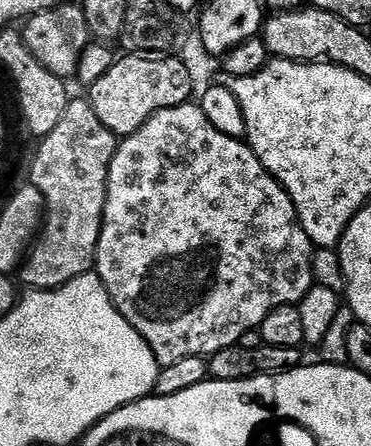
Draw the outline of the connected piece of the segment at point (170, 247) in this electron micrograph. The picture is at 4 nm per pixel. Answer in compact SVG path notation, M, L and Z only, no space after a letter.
M184 104L157 112L141 129L116 145L113 164L109 168L109 188L93 270L105 284L121 316L125 316L125 320L137 328L145 344L149 344L160 367L177 364L177 360L185 360L185 356L210 356L221 352L221 348L237 346L245 332L259 329L262 321L279 305L298 304L316 285L313 270L316 251L305 228L301 228L293 200L289 200L283 185L265 169L261 160L257 160L243 138L217 132L217 128L209 124L209 116L205 116L202 105Z

